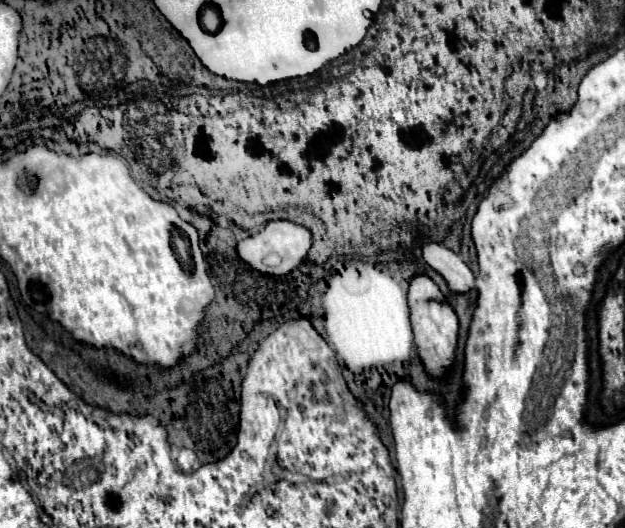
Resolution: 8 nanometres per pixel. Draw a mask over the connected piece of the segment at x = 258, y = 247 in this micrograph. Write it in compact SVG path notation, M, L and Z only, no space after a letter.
M271 221L265 225L263 231L239 241L237 253L245 263L249 263L253 269L261 273L287 275L305 261L311 245L313 245L313 235L307 227L291 223L291 221Z

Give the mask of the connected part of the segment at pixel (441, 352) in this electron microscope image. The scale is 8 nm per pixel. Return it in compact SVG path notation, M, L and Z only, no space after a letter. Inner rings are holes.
M423 273L411 277L409 291L407 291L407 301L409 301L409 315L411 315L411 325L413 325L415 343L417 343L421 361L423 361L429 375L443 377L447 367L451 367L451 363L455 359L457 331L459 331L457 315L451 309L451 305L445 303L445 295L437 287L437 283Z

